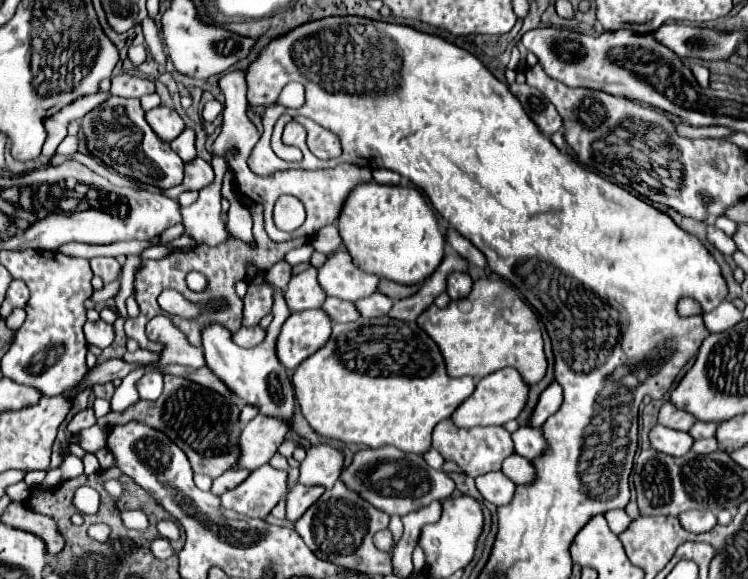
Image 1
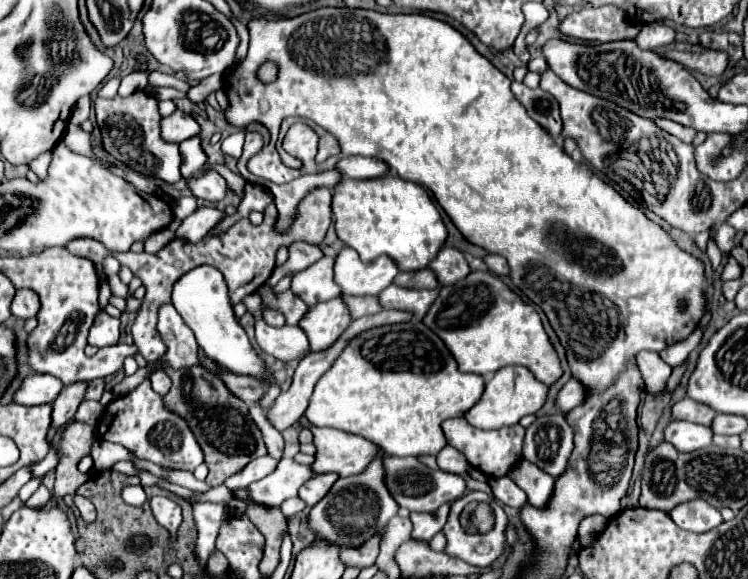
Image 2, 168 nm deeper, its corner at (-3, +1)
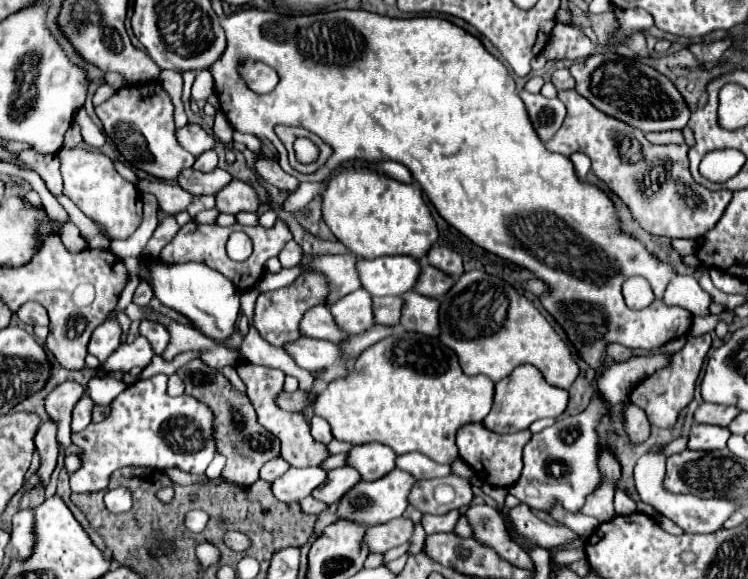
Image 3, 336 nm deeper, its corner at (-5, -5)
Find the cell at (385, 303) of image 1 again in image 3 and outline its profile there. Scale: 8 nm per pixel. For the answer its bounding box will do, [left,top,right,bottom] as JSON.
[400,292,440,338]

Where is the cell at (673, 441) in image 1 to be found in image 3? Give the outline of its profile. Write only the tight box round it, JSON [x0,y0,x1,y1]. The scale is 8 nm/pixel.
[688,424,730,450]

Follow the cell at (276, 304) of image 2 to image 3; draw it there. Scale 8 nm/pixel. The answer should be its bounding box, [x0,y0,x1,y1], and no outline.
[300,306,352,344]

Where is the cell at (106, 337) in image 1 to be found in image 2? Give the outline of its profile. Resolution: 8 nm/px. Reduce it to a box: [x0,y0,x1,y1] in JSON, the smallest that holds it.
[88,312,120,348]

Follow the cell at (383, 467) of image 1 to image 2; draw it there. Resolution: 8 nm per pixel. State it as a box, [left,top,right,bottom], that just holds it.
[382,456,466,512]

